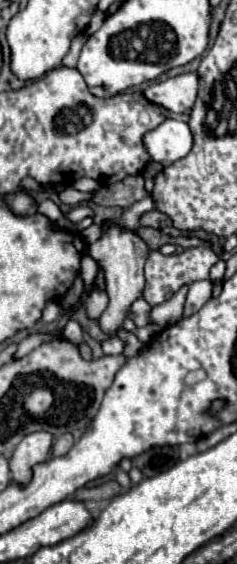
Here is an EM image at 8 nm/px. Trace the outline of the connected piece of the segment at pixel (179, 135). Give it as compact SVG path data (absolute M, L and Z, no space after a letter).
M166 118L160 126L150 130L142 142L154 162L172 164L190 152L192 134L186 122Z

